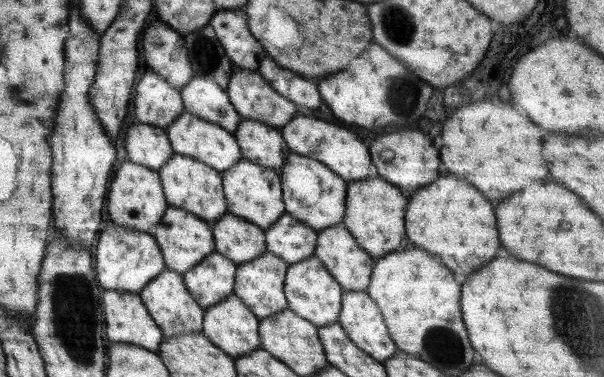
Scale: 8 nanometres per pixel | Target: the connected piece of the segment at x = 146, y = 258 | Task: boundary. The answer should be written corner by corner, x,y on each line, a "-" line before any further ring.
112,224
98,232
95,243
95,273
103,290
138,294
165,268
164,259
151,232

